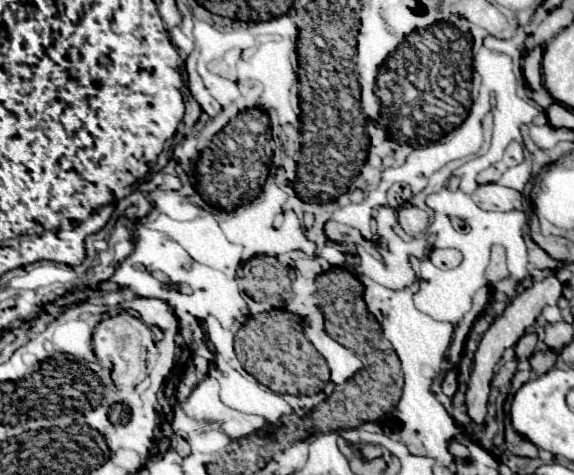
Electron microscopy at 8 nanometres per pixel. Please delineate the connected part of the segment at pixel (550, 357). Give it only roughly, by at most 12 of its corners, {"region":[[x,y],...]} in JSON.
{"region":[[547,347],[531,357],[531,369],[537,375],[553,369],[557,351]]}

